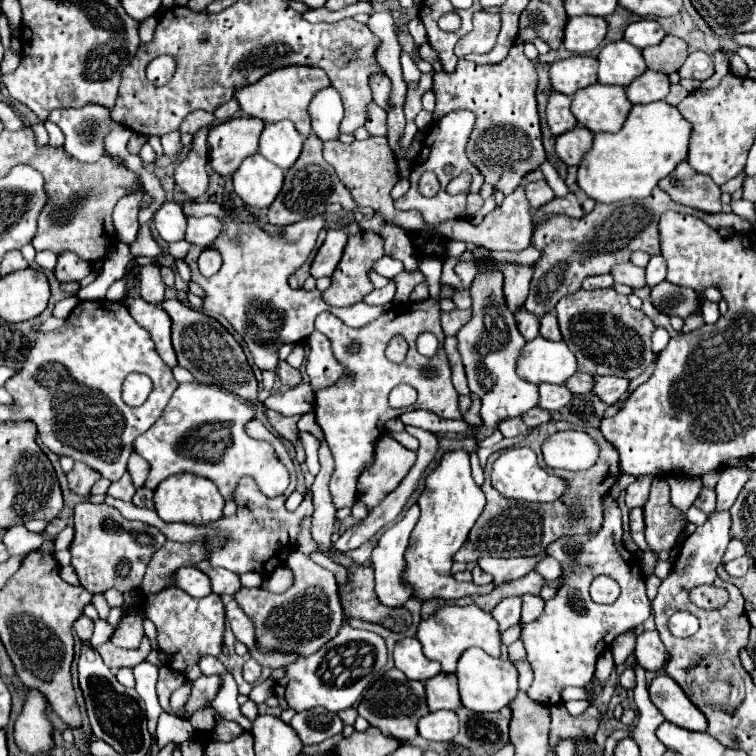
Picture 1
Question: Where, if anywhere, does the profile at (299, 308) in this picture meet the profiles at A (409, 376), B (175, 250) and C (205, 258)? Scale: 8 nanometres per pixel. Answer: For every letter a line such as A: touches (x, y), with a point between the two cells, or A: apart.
A: touches (345, 323)
B: touches (187, 251)
C: touches (216, 271)

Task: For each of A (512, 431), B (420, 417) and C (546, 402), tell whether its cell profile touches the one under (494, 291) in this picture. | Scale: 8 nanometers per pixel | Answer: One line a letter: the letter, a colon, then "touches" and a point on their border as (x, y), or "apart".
A: touches (506, 419)
B: touches (454, 432)
C: touches (539, 395)

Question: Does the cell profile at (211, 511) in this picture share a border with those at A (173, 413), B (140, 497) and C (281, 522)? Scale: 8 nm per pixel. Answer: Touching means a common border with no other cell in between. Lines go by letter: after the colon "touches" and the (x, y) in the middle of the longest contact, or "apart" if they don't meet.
A: touches (195, 475)
B: touches (153, 499)
C: touches (184, 521)

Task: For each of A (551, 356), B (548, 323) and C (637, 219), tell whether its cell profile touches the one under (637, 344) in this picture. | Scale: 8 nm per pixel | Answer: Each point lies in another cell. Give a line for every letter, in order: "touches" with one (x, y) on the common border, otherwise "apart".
A: touches (571, 353)
B: touches (558, 326)
C: touches (564, 297)

